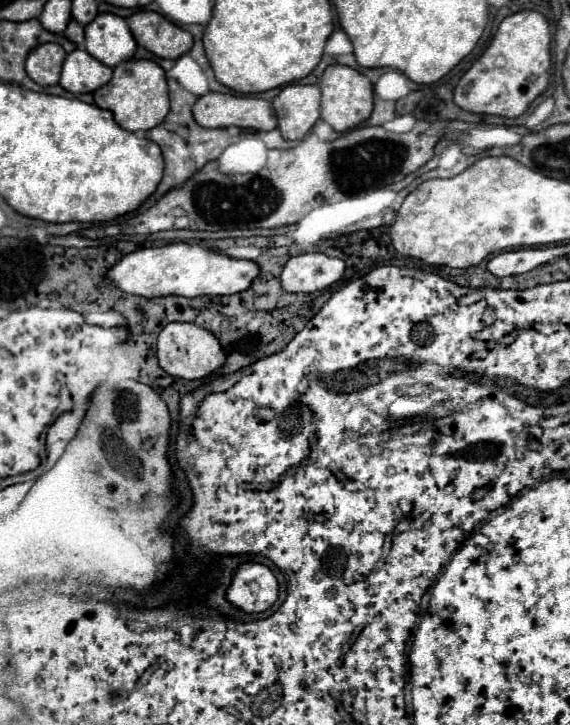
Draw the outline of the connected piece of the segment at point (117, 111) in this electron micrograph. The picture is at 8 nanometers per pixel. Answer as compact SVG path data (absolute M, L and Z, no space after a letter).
M129 60L129 62L115 66L111 82L97 88L93 92L93 98L99 108L113 112L115 122L129 132L151 130L153 126L161 124L169 112L165 72L153 60Z

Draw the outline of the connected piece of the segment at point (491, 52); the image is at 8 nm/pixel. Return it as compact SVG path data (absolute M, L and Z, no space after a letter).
M533 10L507 16L483 56L463 74L453 90L453 102L467 112L495 114L505 118L521 116L529 104L547 88L551 68L551 34L547 20Z

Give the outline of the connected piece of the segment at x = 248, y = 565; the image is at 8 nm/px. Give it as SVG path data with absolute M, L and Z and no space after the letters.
M245 562L233 572L225 598L231 606L247 614L269 610L279 596L279 582L271 568L259 562Z

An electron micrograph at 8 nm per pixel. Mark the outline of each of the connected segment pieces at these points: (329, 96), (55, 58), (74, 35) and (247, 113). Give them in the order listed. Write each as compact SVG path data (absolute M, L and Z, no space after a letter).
M329 66L319 82L321 88L321 118L335 130L347 132L365 122L373 112L373 84L369 78L349 66Z
M41 44L27 58L27 74L39 86L53 86L59 82L65 50L59 44Z
M69 22L67 24L67 28L65 28L65 32L63 32L71 42L75 42L77 44L77 48L85 48L85 28L79 24L79 22Z
M207 92L201 96L193 106L193 118L203 128L229 128L237 126L243 130L275 130L277 118L273 114L273 106L269 100L261 98L241 98L233 94L219 94L219 92Z

